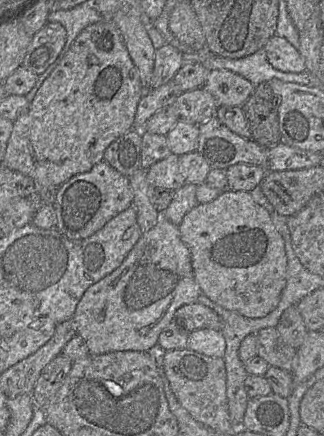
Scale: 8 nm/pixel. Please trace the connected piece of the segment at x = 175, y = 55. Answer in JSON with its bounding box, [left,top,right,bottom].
[150,43,184,89]

